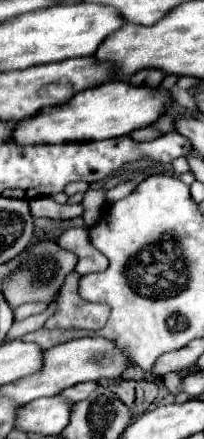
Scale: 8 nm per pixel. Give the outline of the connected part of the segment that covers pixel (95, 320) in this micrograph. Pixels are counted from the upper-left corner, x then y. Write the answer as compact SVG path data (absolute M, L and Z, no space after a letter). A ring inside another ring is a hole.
M72 272L66 276L64 286L58 294L56 312L46 320L46 328L86 328L98 330L108 320L108 308L102 304L82 302L78 296L80 274Z

